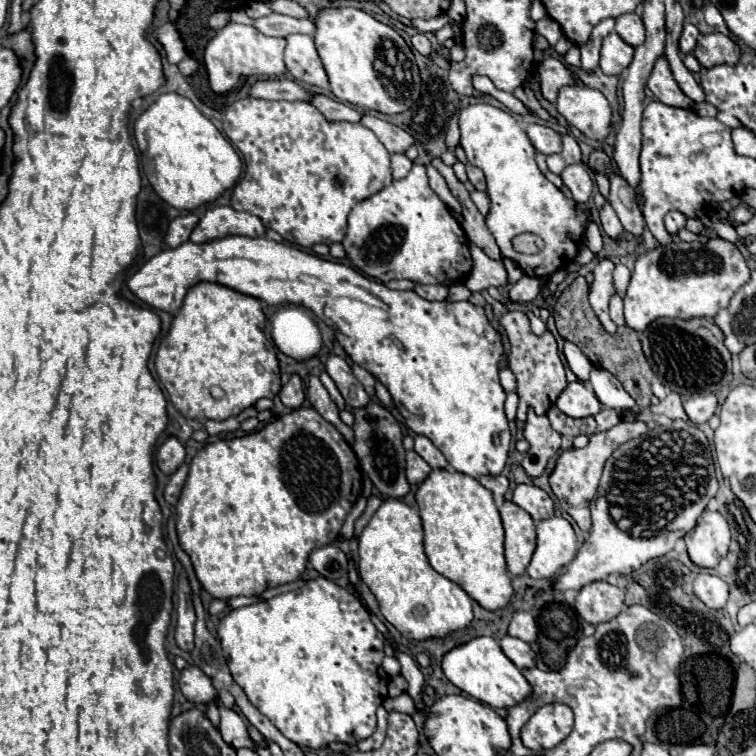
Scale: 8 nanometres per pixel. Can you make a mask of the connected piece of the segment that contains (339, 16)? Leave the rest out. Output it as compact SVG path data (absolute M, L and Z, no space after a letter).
M326 8L316 20L316 50L338 100L382 114L400 114L420 96L420 72L402 36L358 8Z

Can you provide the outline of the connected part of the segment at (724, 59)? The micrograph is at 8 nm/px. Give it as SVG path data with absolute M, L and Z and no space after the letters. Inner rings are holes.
M712 32L698 38L694 56L702 68L712 68L718 64L734 66L740 60L740 48L728 36L720 32Z

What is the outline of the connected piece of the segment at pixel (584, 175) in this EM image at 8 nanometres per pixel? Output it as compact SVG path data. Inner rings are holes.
M572 164L572 166L568 166L568 168L560 174L560 178L562 178L564 184L570 188L570 192L572 192L572 196L574 196L576 202L584 202L584 204L588 202L588 198L592 196L594 184L592 184L592 178L590 178L588 170L586 170L582 164Z

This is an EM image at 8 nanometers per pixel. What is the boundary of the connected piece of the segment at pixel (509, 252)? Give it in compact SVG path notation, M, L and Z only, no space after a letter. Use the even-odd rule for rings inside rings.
M470 104L460 112L460 144L468 160L478 166L488 184L490 210L486 214L486 226L494 234L502 258L514 260L520 270L528 276L544 278L552 276L556 270L566 268L574 262L586 228L590 224L590 214L582 212L572 198L566 198L538 168L536 148L526 136L524 128L518 124L516 116L508 110L490 104ZM518 232L532 232L544 240L544 248L538 254L518 254L514 252L510 240Z

